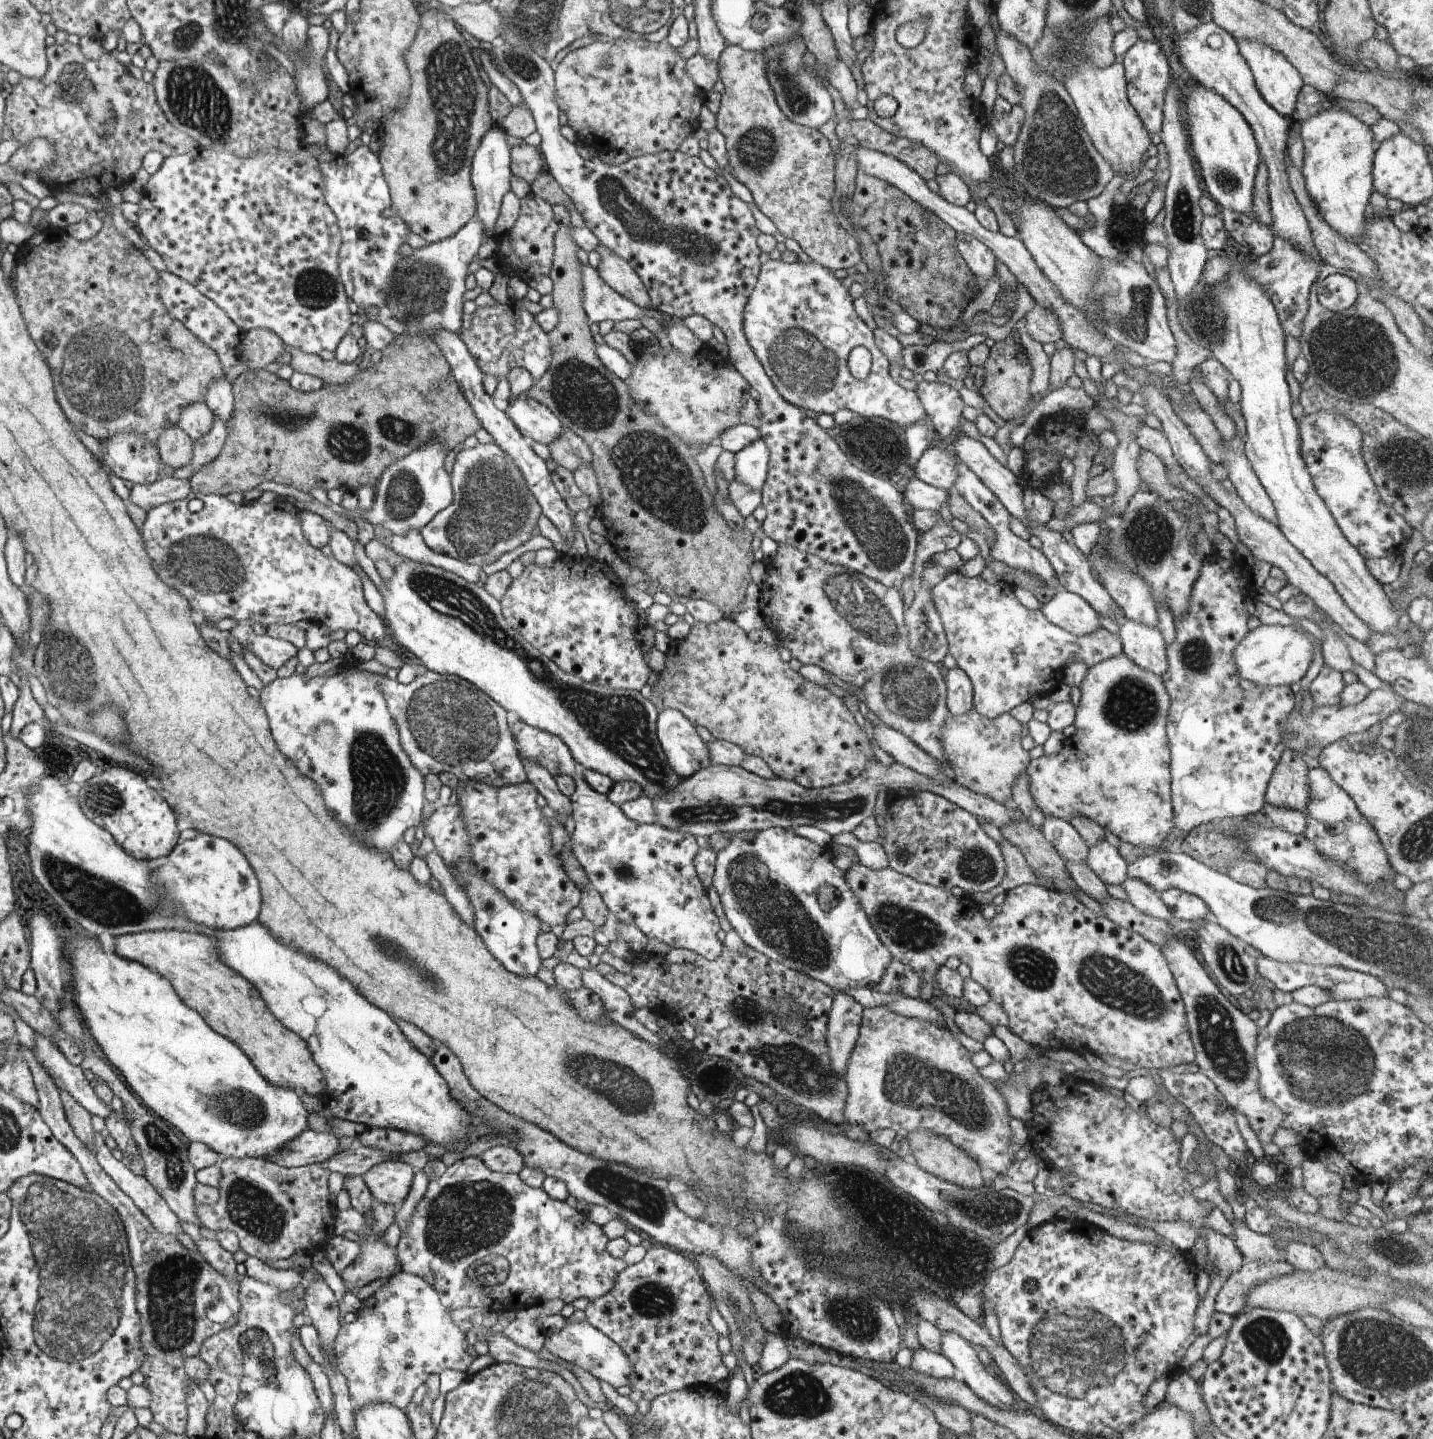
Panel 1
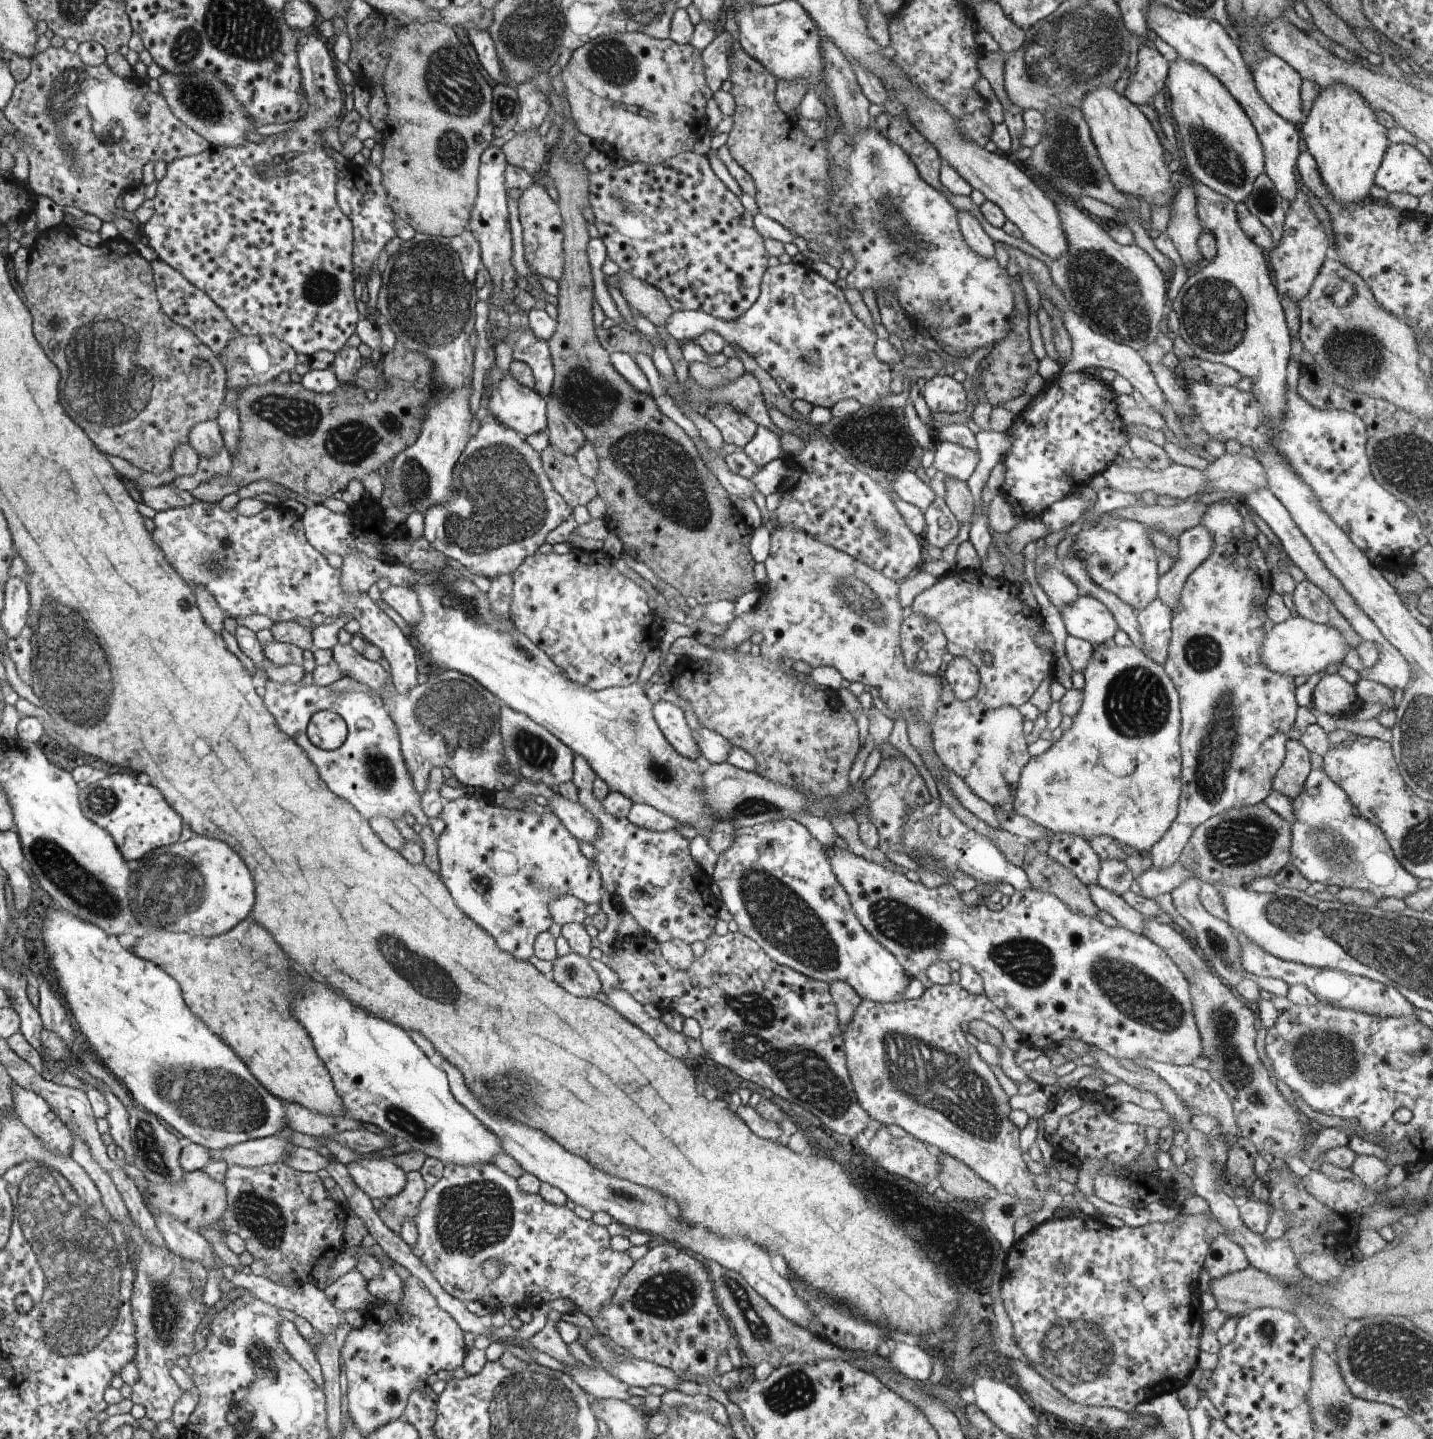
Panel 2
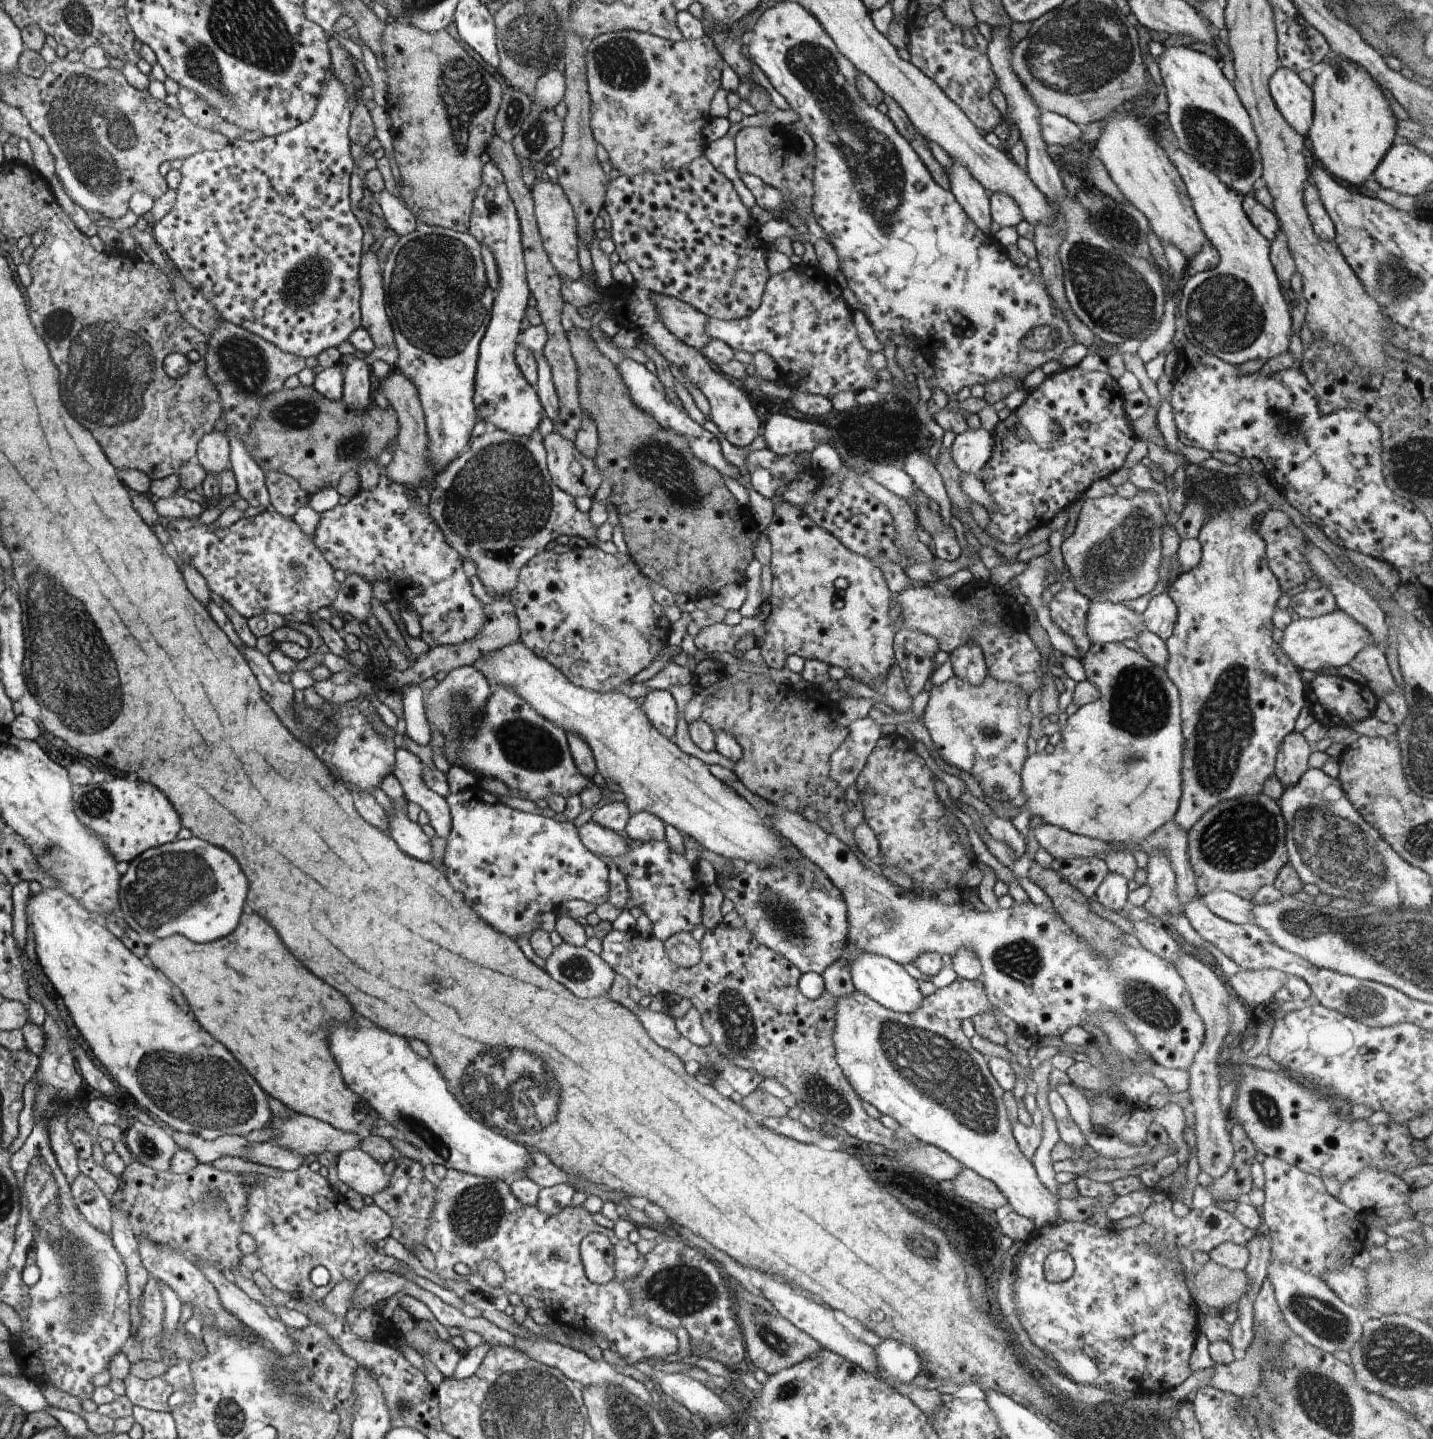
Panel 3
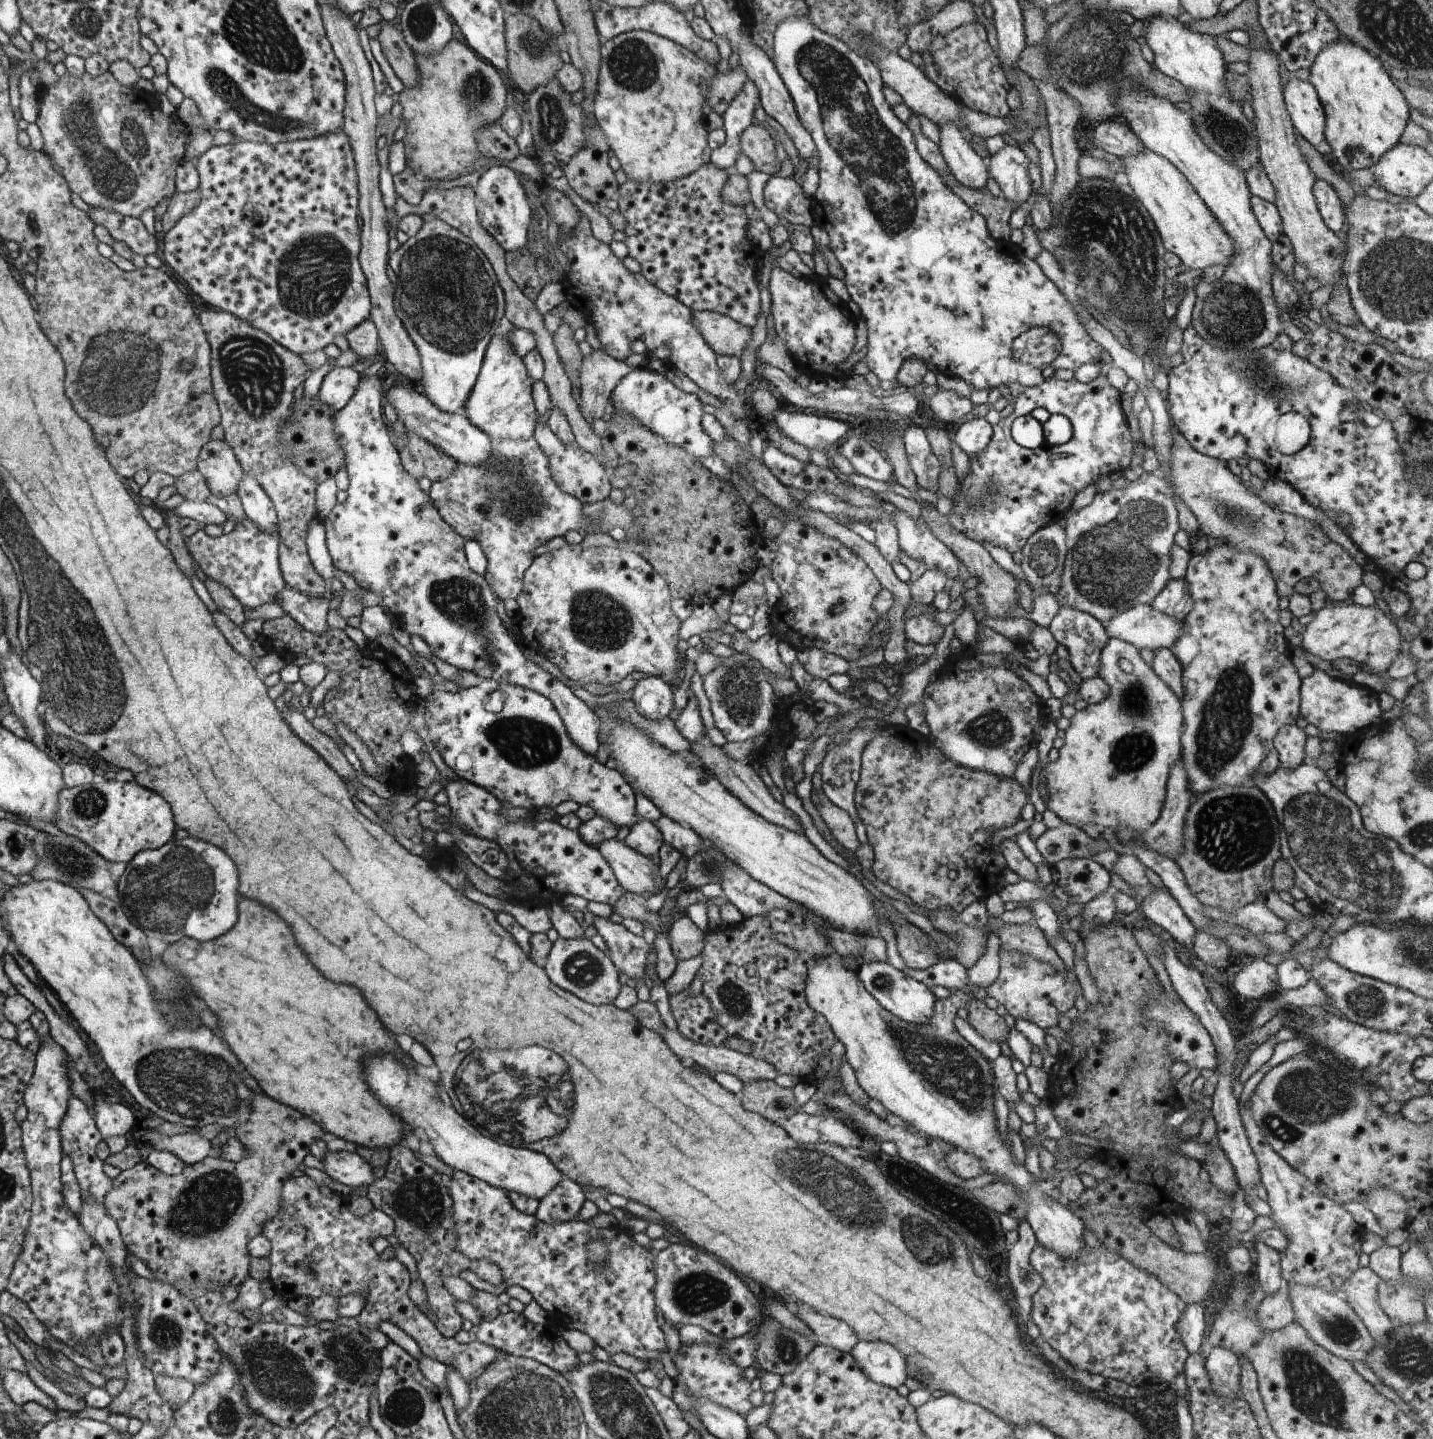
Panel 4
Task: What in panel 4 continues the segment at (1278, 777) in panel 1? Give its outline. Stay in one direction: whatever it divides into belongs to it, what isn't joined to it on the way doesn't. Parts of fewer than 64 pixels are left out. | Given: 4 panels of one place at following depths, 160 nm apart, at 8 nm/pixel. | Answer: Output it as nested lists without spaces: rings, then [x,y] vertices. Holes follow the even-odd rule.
[[[1296,723],[1282,727],[1274,737],[1274,748],[1278,751],[1281,766],[1294,770],[1302,765],[1305,757],[1307,734]]]

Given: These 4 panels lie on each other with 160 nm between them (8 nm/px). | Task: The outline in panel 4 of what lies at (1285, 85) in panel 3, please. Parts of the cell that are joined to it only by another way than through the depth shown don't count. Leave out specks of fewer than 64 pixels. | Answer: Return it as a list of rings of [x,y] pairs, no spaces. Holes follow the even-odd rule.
[[[1293,74],[1285,88],[1283,96],[1297,134],[1306,138],[1322,155],[1330,154],[1331,146],[1327,143],[1325,137],[1327,116],[1312,83],[1309,80],[1303,82]]]

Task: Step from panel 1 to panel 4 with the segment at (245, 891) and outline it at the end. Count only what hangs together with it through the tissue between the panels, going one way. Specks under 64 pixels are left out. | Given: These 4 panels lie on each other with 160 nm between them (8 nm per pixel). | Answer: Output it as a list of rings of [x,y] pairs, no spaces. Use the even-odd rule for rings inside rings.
[[[186,838],[138,853],[127,862],[117,889],[130,922],[167,945],[186,937],[211,941],[228,933],[239,920],[238,882],[234,862],[220,848]]]

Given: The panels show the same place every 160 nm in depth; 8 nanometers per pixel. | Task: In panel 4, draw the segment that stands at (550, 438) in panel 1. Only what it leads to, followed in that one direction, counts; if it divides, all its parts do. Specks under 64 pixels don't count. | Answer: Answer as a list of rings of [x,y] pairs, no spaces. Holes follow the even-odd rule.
[[[492,166],[482,173],[478,188],[476,187],[476,208],[481,225],[506,252],[522,249],[528,245],[526,234],[528,234],[528,226],[531,224],[534,212],[531,208],[530,198],[526,194],[522,177],[521,173],[514,172],[508,166]],[[509,333],[498,334],[490,343],[485,356],[485,364],[482,365],[481,376],[478,377],[477,384],[473,386],[473,392],[469,394],[469,398],[465,402],[463,414],[477,429],[486,433],[493,441],[527,441],[535,436],[536,408],[534,408],[534,400],[532,400],[532,378],[528,378],[524,360],[514,352]]]

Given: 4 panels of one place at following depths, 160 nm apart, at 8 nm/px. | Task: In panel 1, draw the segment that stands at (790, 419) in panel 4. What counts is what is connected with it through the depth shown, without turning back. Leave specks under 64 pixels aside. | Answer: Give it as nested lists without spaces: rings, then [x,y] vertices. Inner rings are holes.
[[[758,438],[750,446],[734,454],[734,479],[752,490],[761,490],[768,473],[768,448]]]

